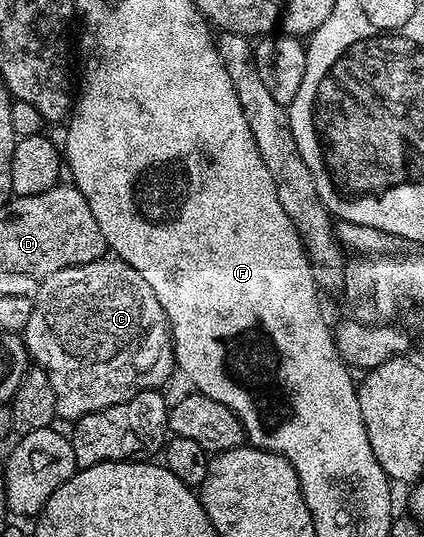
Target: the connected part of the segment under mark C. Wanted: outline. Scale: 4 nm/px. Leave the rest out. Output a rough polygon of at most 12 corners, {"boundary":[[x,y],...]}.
{"boundary":[[116,258],[40,281],[23,339],[81,416],[160,389],[173,333]]}

